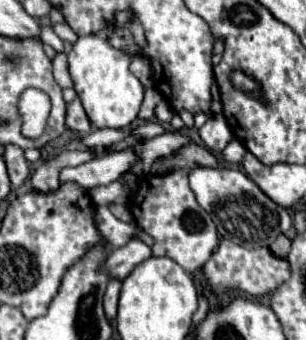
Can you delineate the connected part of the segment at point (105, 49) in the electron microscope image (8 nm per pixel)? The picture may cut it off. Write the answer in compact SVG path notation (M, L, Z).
M101 29L91 35L83 35L73 43L69 51L69 73L75 81L75 91L83 101L83 107L93 123L93 127L127 127L135 121L139 105L143 101L143 85L129 71L131 55L111 47L111 29Z

